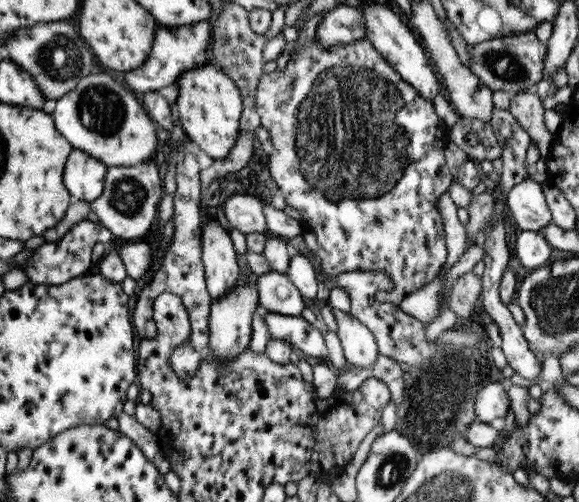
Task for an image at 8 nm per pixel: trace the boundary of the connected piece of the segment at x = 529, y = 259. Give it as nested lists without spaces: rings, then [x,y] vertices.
[[[523,231],[515,239],[515,257],[528,268],[538,268],[548,262],[552,247],[540,232]]]

